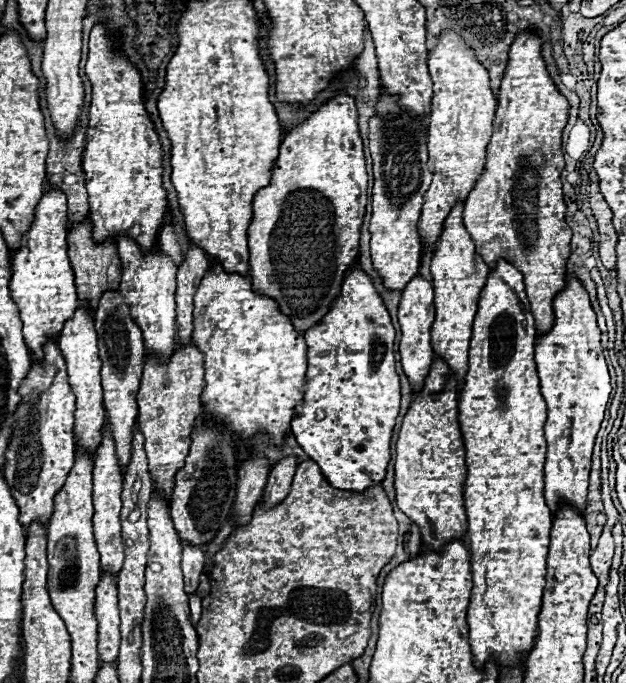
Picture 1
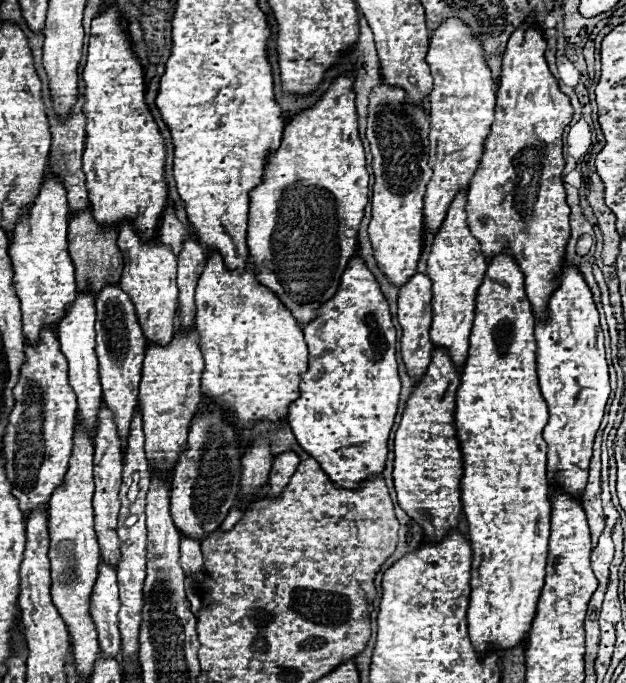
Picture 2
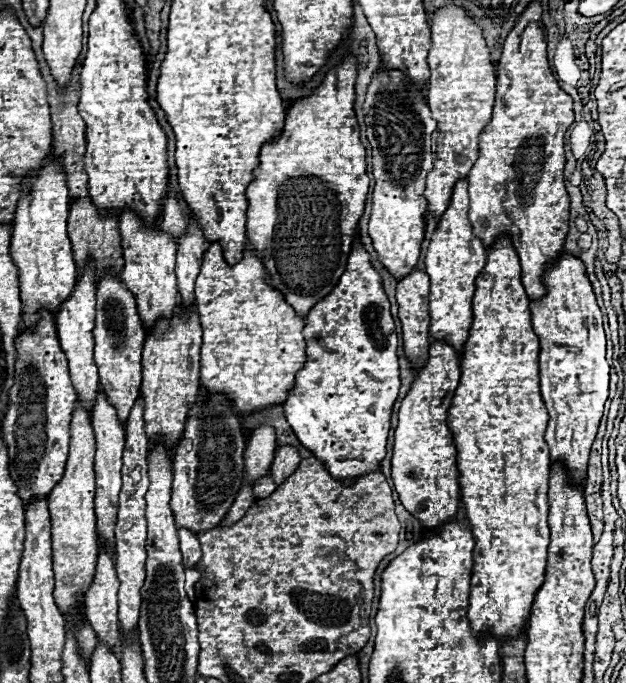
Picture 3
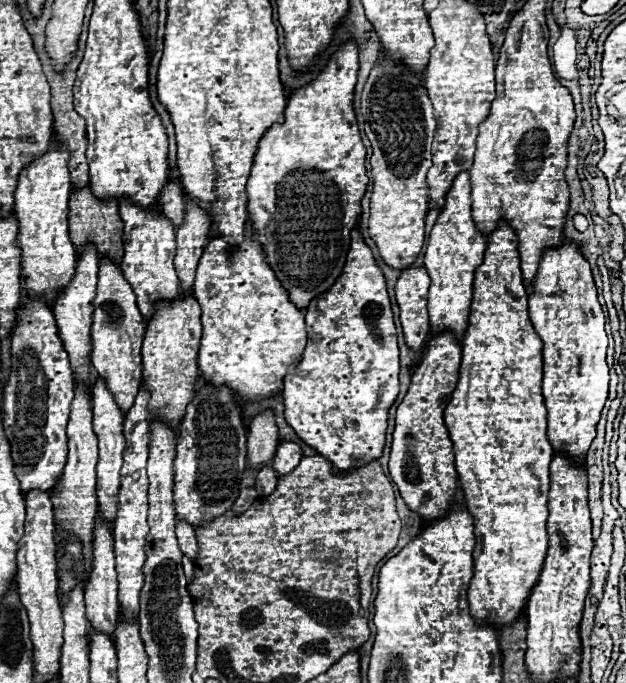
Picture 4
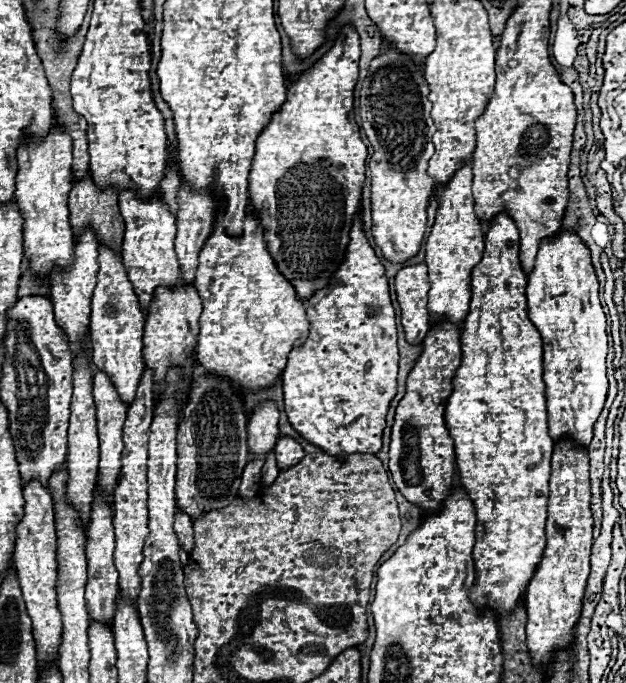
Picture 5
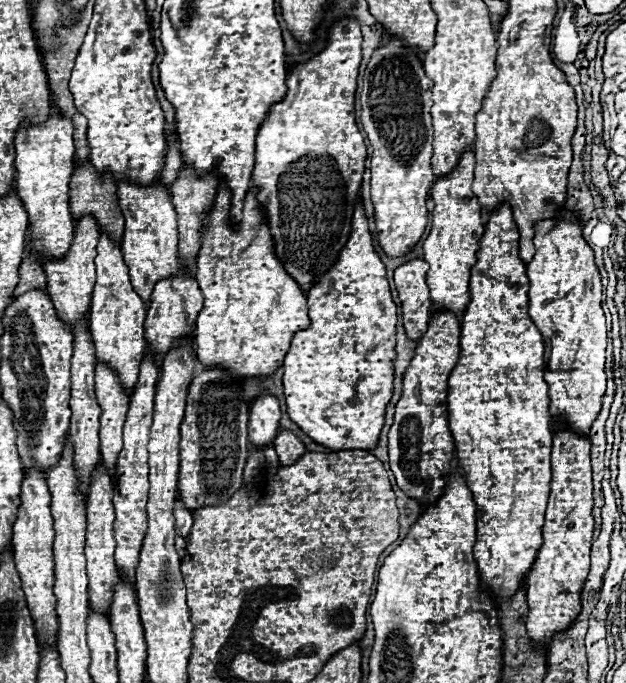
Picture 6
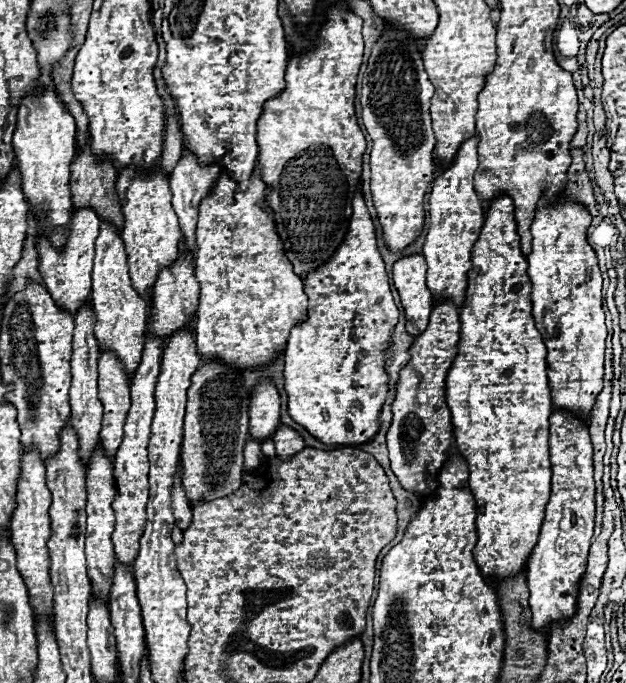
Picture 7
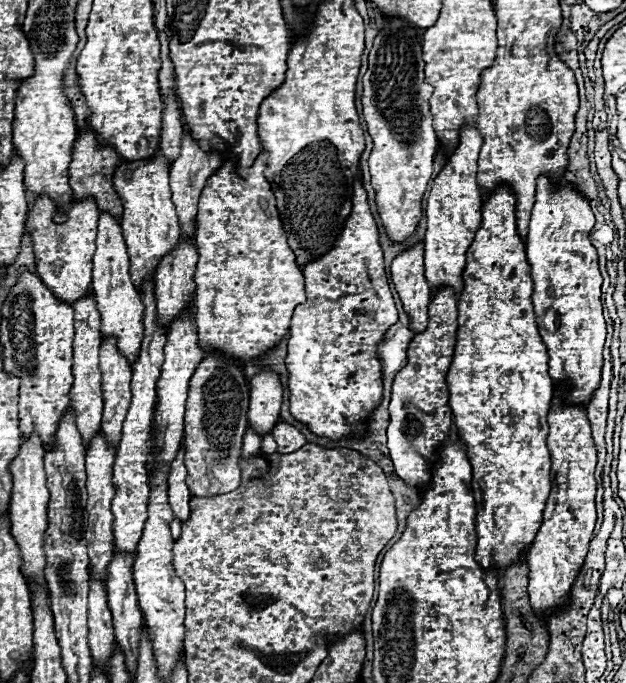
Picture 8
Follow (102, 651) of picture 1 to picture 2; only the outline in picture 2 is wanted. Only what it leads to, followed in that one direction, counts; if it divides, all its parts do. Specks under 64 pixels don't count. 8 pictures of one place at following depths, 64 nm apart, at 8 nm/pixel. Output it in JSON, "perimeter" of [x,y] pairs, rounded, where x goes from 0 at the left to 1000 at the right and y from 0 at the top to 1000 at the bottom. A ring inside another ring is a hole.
{"perimeter":[[[166,823],[157,832],[157,849],[144,876],[144,899],[157,922],[160,955],[169,963],[185,963],[192,955],[192,925],[188,925],[188,852],[185,835]]]}

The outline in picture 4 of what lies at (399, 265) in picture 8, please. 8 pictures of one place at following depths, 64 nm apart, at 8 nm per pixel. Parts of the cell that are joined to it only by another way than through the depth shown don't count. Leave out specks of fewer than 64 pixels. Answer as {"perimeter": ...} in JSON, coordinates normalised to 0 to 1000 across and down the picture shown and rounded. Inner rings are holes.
{"perimeter":[[[652,392],[639,401],[633,413],[633,439],[639,448],[639,471],[645,483],[645,498],[661,515],[677,512],[687,474],[684,474],[684,419],[687,407],[681,392]]]}

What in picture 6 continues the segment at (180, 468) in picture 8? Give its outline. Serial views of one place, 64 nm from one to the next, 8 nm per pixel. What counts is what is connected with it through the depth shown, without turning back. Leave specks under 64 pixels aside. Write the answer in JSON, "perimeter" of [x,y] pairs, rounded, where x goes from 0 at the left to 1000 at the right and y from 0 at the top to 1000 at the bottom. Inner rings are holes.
{"perimeter":[[[288,732],[278,738],[278,755],[281,755],[281,782],[291,788],[300,788],[300,779],[307,773],[307,753],[294,744]]]}

